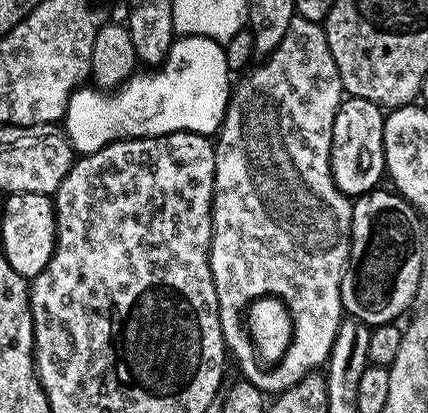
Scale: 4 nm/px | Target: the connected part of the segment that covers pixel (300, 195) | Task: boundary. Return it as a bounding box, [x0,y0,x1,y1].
[210,18,354,394]

